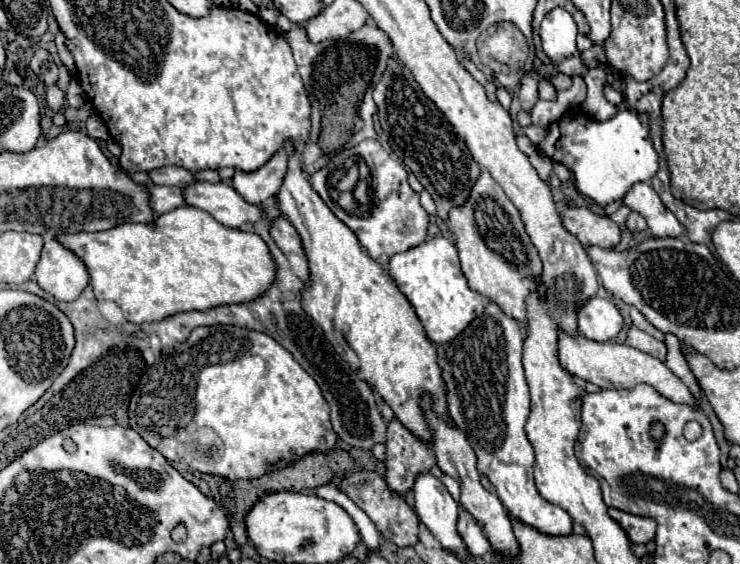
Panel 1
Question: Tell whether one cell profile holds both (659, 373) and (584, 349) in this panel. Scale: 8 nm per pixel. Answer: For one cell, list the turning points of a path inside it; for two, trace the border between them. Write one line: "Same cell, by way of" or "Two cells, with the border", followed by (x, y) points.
Same cell, by way of (628, 378)

